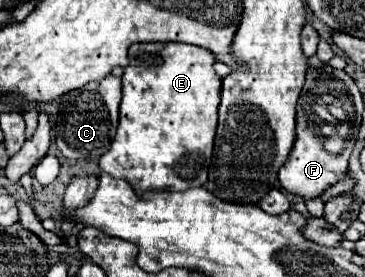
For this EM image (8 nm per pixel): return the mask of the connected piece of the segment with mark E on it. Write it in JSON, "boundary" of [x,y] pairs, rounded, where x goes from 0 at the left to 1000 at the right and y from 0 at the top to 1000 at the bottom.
{"boundary":[[[405,152],[405,159],[367,159],[356,173],[356,231],[340,245],[334,267],[334,375],[329,375],[329,455],[318,477],[318,498],[307,513],[307,534],[274,570],[274,606],[296,621],[307,643],[340,643],[356,657],[367,693],[384,708],[405,686],[482,686],[482,693],[510,693],[515,679],[532,671],[559,671],[570,621],[564,621],[564,585],[581,570],[581,527],[586,527],[586,477],[592,477],[592,433],[597,433],[597,375],[603,375],[603,274],[586,260],[586,202],[548,166],[526,159],[493,159],[493,152]]]}

